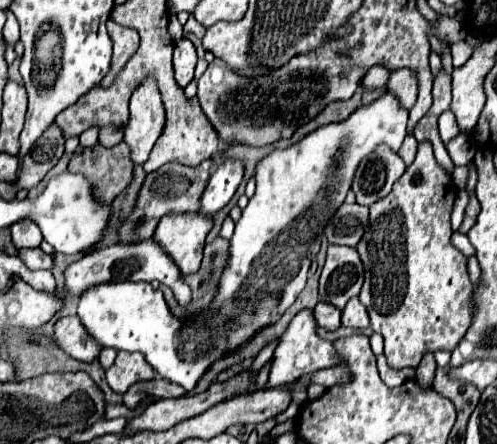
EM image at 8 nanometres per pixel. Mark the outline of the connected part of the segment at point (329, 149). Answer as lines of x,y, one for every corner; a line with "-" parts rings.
385,92
377,102
357,108
345,122
321,126
305,136
299,144
287,150
275,150
259,162
255,196
249,200
241,220
235,224
235,234
229,242
229,256
211,304
191,316
191,338
187,326
189,320
185,318
179,328
179,318
169,310
161,290
153,290
147,282
131,281
97,284
79,296
77,316
85,324
87,332
105,348
113,346
117,350
141,352
161,378
167,378
169,382
179,384
191,392
201,376
209,370
209,366
237,352
259,330
275,324
295,302
299,292
305,288
313,254
319,252
319,232
323,232
327,220
343,204
361,158
369,156
377,144
387,144
393,152
397,152
405,138
407,118
409,114
399,106
397,98

